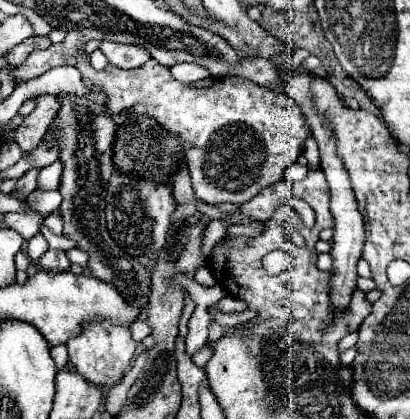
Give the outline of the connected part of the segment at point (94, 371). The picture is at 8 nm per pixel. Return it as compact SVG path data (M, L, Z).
M107 320L87 324L81 336L67 342L69 362L75 364L77 372L83 378L87 378L87 382L97 384L97 386L113 386L125 376L125 370L129 368L131 358L135 354L135 346L137 344L133 342L129 328L109 324Z

